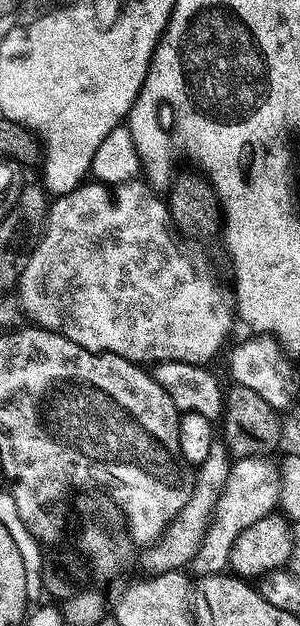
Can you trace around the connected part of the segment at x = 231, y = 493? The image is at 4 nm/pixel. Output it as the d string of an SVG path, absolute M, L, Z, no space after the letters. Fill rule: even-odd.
M250 456L244 460L236 459L232 463L231 473L215 508L211 526L189 565L196 577L220 575L228 567L231 547L237 542L241 532L249 530L249 526L272 515L279 508L283 478L280 465L273 461L271 456Z

